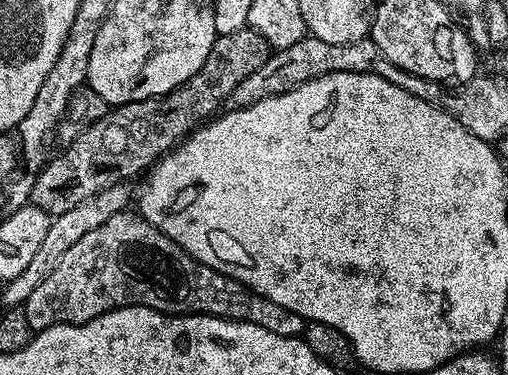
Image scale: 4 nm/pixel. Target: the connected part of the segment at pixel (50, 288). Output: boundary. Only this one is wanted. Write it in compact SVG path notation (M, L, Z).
M137 212L112 216L112 220L104 220L100 228L80 236L80 240L76 240L76 244L72 244L72 248L60 256L60 264L48 272L44 284L40 284L40 288L28 296L24 309L28 324L37 332L65 322L84 324L88 320L96 320L96 316L104 316L104 312L125 306L143 306L159 310L161 314L211 314L217 318L230 318L234 322L260 324L260 328L268 328L268 332L289 338L299 337L304 330L304 320L299 314L288 312L288 308L280 308L280 304L260 296L252 288L208 268L208 264L197 262Z

